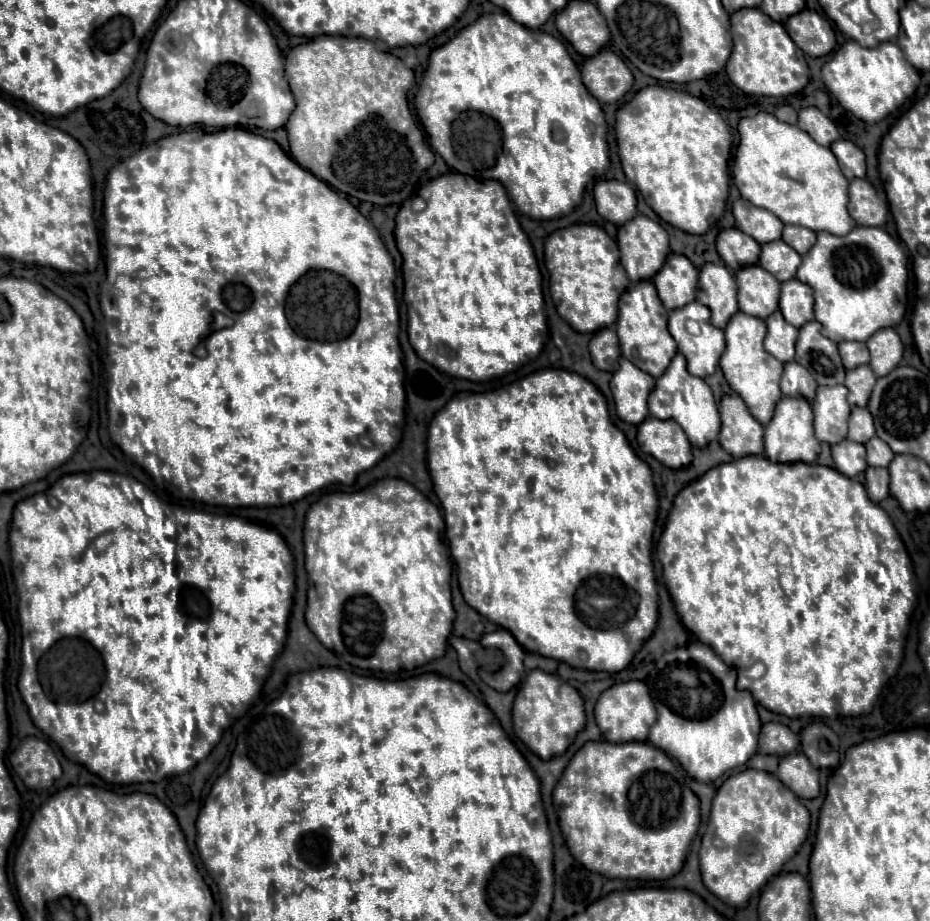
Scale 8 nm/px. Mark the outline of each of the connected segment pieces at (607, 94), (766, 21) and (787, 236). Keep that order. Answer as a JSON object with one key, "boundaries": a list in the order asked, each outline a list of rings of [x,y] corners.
{"boundaries":[[[[613,51],[589,57],[581,73],[583,85],[599,103],[615,103],[633,87],[633,73]]],[[[739,9],[731,15],[733,53],[727,61],[727,77],[747,95],[787,97],[799,93],[809,83],[805,53],[791,41],[785,27],[763,15],[759,9]]],[[[785,225],[785,229],[783,229],[783,241],[789,247],[795,247],[795,251],[799,251],[799,255],[805,255],[815,245],[815,231],[807,229],[807,227]]]]}

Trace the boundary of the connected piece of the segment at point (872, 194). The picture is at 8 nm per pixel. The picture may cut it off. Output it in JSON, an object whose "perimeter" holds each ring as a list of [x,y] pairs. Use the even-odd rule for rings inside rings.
{"perimeter":[[[853,179],[849,183],[849,213],[857,225],[883,227],[889,207],[877,197],[877,191],[867,179]]]}

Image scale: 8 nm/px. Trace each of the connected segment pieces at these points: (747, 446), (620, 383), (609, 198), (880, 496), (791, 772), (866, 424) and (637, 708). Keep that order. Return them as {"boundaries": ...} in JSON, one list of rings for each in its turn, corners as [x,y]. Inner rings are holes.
{"boundaries":[[[[737,395],[723,397],[721,407],[721,447],[733,457],[763,453],[763,425],[747,411],[743,399]]],[[[619,359],[619,369],[611,377],[611,391],[615,399],[615,409],[621,421],[639,425],[649,417],[647,395],[655,387],[655,379],[639,371],[631,361]]],[[[615,179],[599,181],[593,193],[597,211],[603,219],[615,225],[623,225],[627,219],[633,219],[637,215],[637,195],[629,183],[619,183]]],[[[869,467],[865,471],[867,477],[867,495],[873,503],[881,503],[889,497],[889,473],[881,467]]],[[[791,753],[785,755],[779,763],[777,777],[787,785],[791,791],[795,791],[797,797],[803,799],[815,799],[819,797],[819,769],[811,767],[809,759],[803,753]]],[[[853,407],[851,417],[849,417],[849,435],[847,437],[855,443],[867,443],[867,439],[875,437],[873,419],[867,409]]],[[[625,681],[601,693],[595,705],[595,719],[597,719],[597,725],[601,727],[603,739],[609,743],[629,743],[631,739],[645,741],[651,723],[655,723],[657,719],[657,711],[655,711],[655,705],[651,701],[651,695],[645,683]]]]}

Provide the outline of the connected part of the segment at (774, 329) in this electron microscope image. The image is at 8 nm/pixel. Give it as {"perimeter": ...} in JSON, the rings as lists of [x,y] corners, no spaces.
{"perimeter":[[[775,311],[767,319],[767,335],[765,335],[763,347],[767,353],[771,353],[781,363],[789,363],[795,357],[797,335],[799,335],[799,331],[783,319],[781,311]]]}

